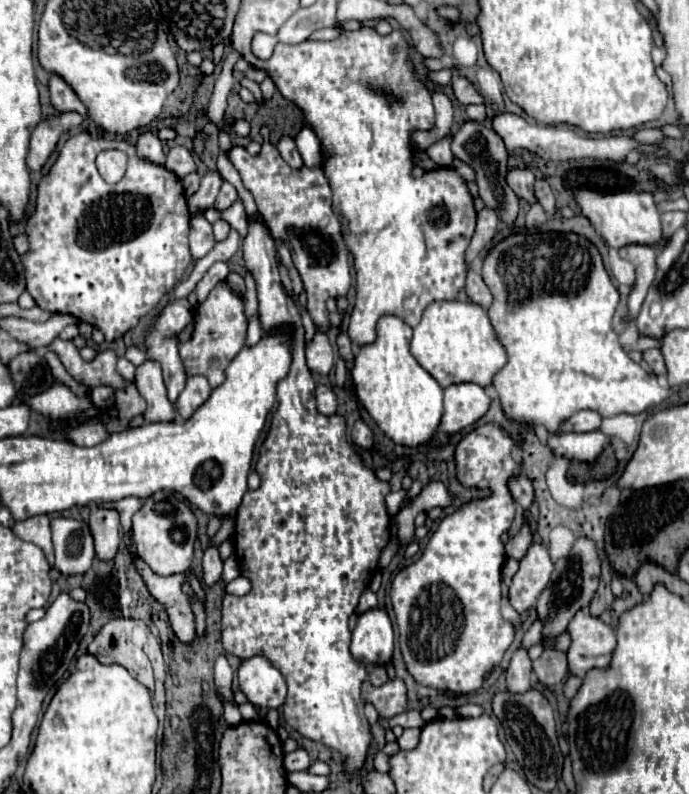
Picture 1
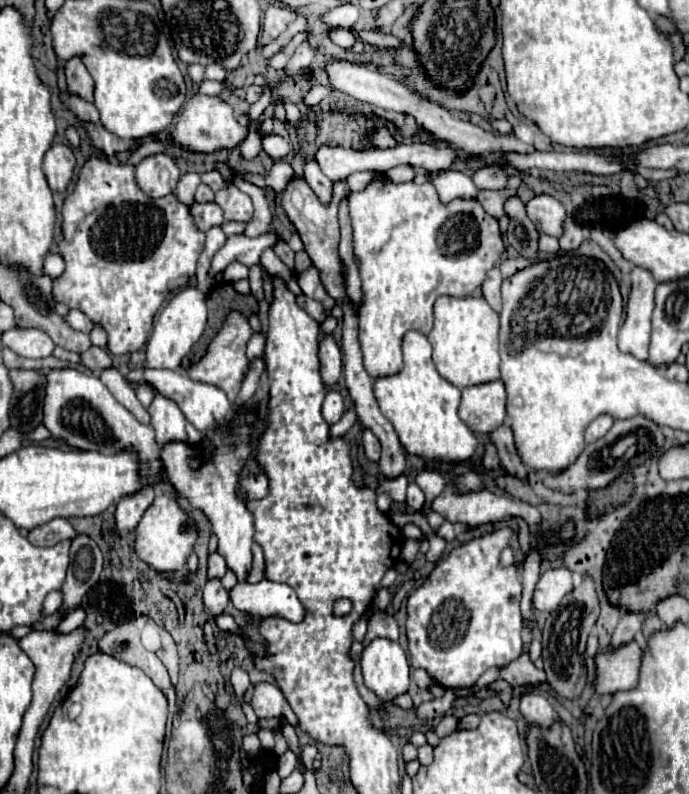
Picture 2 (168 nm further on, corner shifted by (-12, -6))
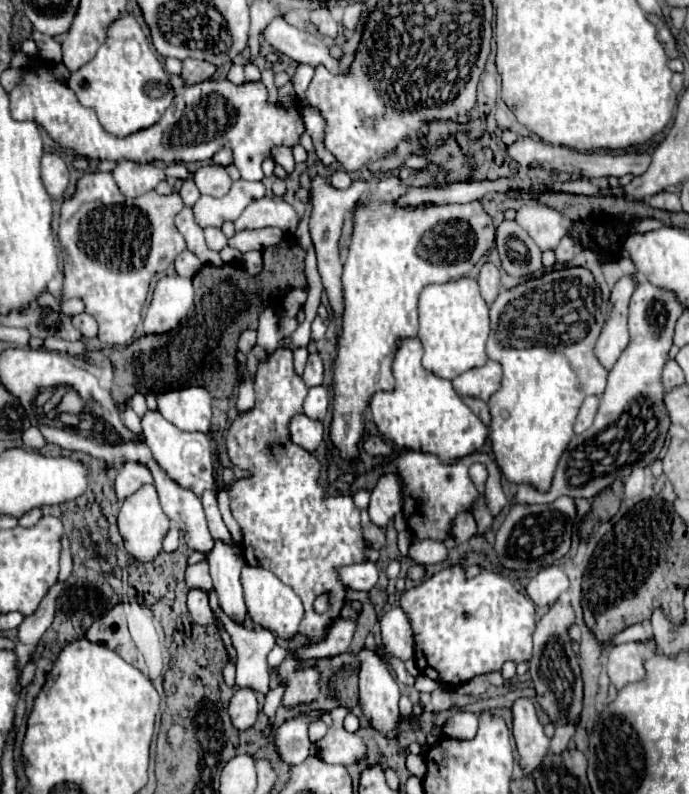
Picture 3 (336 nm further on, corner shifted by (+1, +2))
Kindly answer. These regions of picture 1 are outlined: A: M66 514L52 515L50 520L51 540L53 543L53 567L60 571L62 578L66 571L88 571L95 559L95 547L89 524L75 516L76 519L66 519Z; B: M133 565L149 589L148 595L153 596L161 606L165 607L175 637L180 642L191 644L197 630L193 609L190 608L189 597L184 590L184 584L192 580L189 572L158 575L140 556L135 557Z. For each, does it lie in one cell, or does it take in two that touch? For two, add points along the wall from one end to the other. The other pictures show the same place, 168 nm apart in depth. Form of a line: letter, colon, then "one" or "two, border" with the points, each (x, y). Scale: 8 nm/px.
A: one
B: one

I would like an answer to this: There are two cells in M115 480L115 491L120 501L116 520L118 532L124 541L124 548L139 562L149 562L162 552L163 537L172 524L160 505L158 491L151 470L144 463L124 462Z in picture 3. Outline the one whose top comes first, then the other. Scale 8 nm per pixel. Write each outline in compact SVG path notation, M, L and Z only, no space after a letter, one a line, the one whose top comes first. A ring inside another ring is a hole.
M128 461L124 462L121 467L123 471L119 469L115 480L115 491L119 501L133 495L144 484L154 484L153 474L144 463Z
M144 484L133 495L120 501L120 508L116 520L118 532L124 541L124 548L132 558L139 562L149 562L162 552L163 537L172 524L160 505L158 491L155 484Z

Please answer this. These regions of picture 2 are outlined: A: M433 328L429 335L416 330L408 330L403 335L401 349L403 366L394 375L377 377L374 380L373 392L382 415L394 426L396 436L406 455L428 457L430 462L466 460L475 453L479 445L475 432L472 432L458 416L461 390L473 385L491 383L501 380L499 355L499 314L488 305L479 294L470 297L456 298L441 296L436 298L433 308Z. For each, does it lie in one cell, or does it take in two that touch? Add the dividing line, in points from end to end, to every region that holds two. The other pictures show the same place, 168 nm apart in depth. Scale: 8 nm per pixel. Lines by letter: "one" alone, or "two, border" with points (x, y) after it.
A: two, border (427, 335), (426, 338), (432, 349), (430, 356), (433, 365), (444, 378), (460, 390)

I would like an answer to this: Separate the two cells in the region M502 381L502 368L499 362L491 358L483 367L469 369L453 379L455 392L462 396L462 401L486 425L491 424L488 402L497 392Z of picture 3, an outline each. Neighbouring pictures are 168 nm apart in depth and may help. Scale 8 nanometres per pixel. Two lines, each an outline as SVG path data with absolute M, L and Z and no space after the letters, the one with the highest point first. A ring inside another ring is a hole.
M491 358L483 367L469 369L453 379L453 388L459 396L473 396L489 402L491 395L497 392L502 381L502 368L499 362Z
M462 396L462 401L481 419L481 421L486 425L491 424L491 414L489 412L488 402L473 396Z

